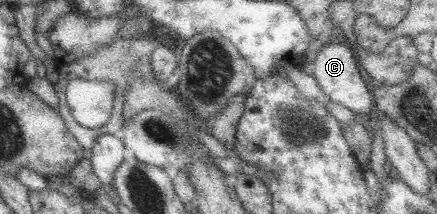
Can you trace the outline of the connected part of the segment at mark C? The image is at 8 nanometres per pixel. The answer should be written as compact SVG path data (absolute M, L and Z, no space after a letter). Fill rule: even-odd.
M327 42L317 50L315 57L309 57L312 58L309 72L316 79L318 86L327 95L329 101L343 105L354 114L367 115L370 111L369 107L373 103L373 95L369 95L369 91L359 75L355 54L348 44Z

